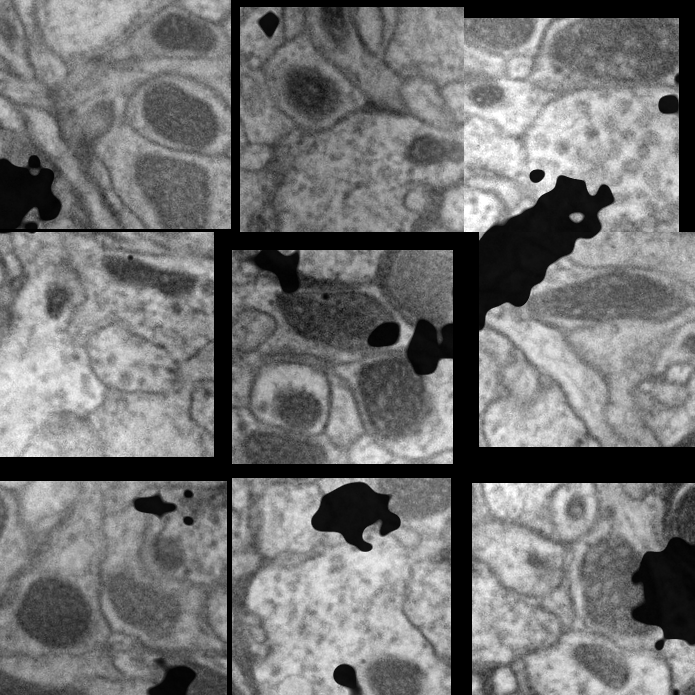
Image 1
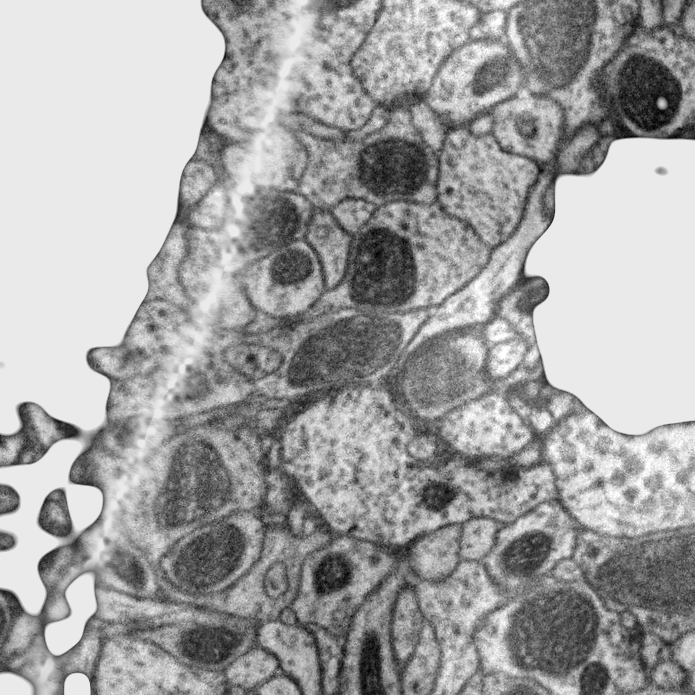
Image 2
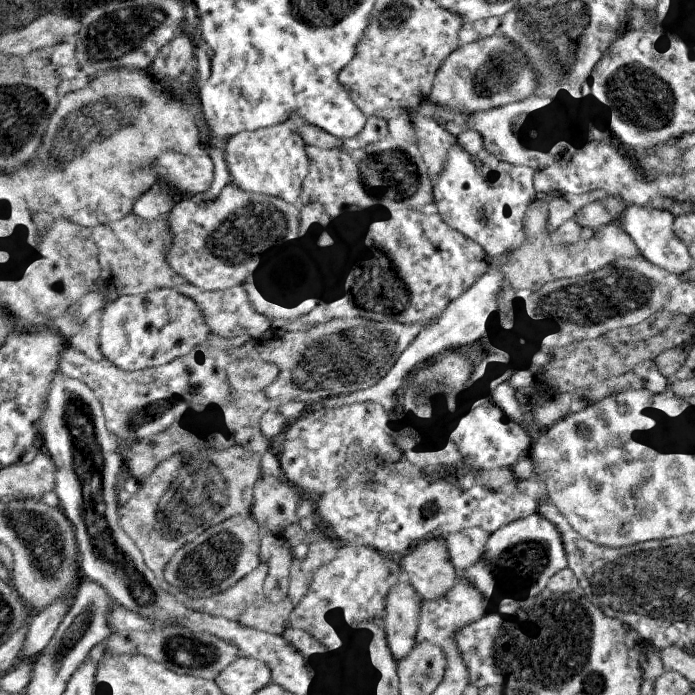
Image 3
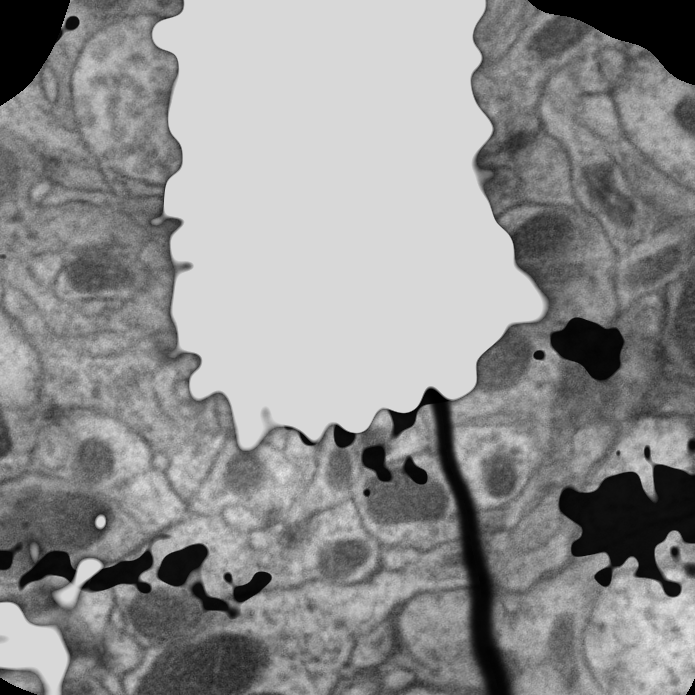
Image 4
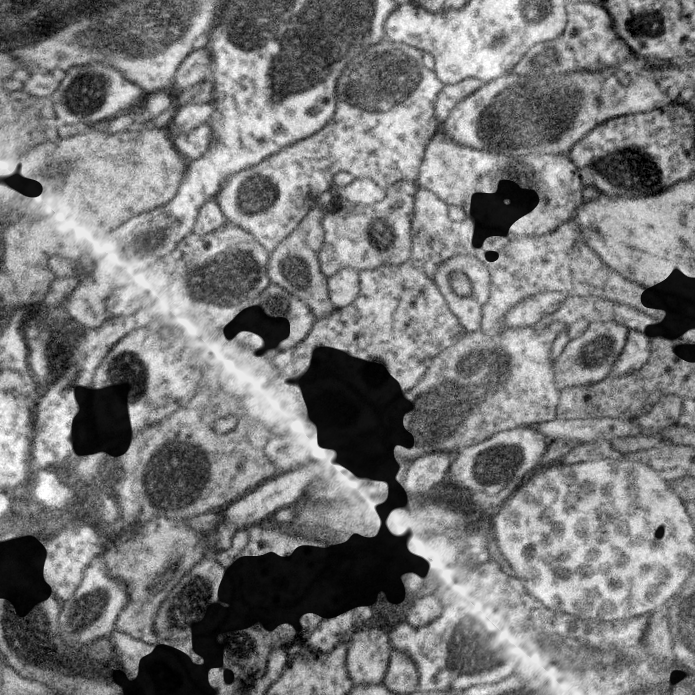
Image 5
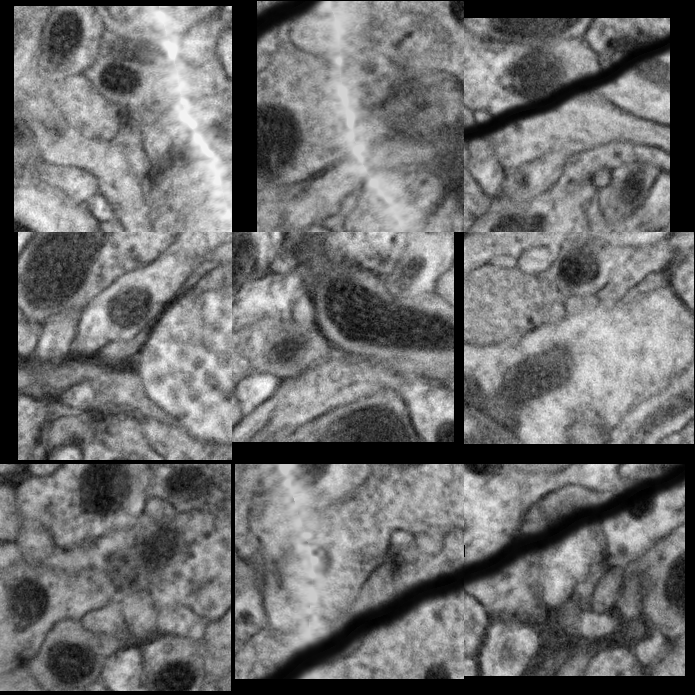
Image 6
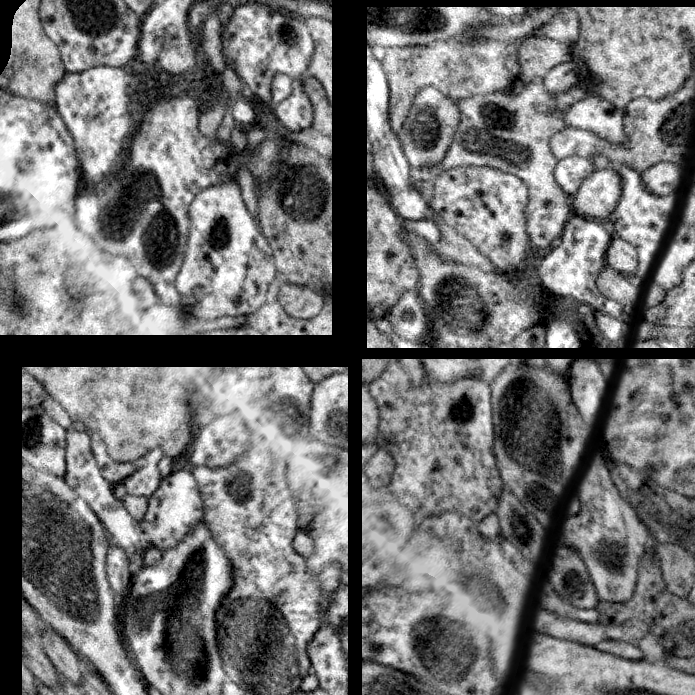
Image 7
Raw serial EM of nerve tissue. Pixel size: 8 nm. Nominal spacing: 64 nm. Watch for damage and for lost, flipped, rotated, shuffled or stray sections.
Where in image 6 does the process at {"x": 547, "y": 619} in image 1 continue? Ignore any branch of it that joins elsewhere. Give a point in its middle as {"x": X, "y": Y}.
{"x": 418, "y": 480}

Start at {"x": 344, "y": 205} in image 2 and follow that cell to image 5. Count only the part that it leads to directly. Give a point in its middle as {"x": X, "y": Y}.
{"x": 344, "y": 287}

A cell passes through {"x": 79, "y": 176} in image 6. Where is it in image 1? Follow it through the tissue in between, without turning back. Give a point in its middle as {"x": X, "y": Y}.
{"x": 217, "y": 3}

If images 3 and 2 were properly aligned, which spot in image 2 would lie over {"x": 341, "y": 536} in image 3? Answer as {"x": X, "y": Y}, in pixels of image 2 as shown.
{"x": 344, "y": 527}

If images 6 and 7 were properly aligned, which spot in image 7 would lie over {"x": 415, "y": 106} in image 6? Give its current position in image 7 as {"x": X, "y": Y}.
{"x": 463, "y": 304}

